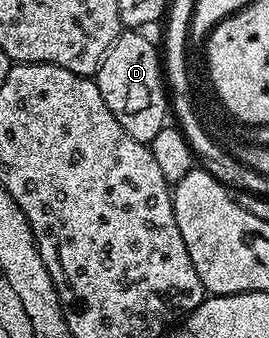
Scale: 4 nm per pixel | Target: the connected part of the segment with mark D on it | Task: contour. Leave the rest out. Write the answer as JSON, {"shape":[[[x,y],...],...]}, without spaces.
{"shape":[[[125,30],[118,36],[116,42],[107,50],[107,54],[103,58],[103,62],[97,68],[97,75],[95,77],[97,85],[99,86],[99,94],[103,94],[103,102],[107,102],[107,106],[111,110],[111,114],[115,114],[115,118],[119,122],[119,126],[123,126],[123,130],[127,130],[127,134],[131,134],[131,138],[135,138],[140,144],[149,144],[155,138],[155,134],[159,134],[159,130],[166,127],[167,120],[165,120],[165,112],[167,116],[167,84],[163,79],[163,63],[162,57],[159,55],[158,45],[152,44],[147,37],[141,36],[140,31],[137,30]]]}

